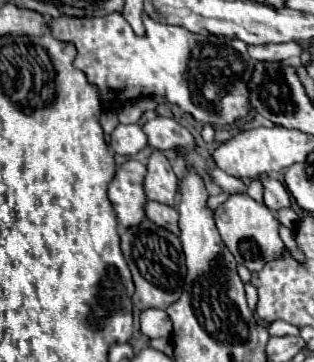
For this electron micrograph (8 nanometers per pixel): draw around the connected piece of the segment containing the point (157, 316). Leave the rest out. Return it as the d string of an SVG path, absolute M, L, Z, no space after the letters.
M148 308L140 314L140 330L148 338L170 338L172 322L164 310Z

